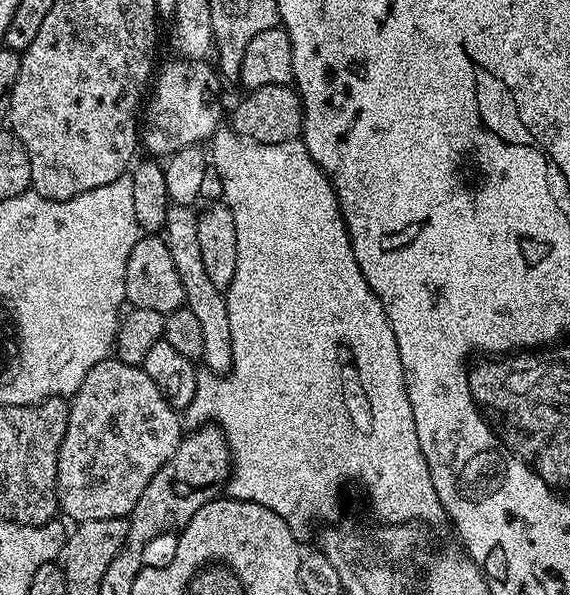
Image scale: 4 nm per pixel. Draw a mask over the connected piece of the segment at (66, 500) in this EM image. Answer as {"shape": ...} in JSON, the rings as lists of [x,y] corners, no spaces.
{"shape":[[[113,355],[95,363],[69,401],[67,431],[59,447],[57,464],[57,503],[60,512],[66,513],[73,523],[128,518],[135,503],[139,503],[139,495],[143,495],[147,483],[155,479],[155,471],[159,471],[159,467],[175,455],[183,436],[181,425],[183,421],[178,410],[163,399],[159,387],[151,383],[151,375],[147,375],[142,366],[128,365]]]}

